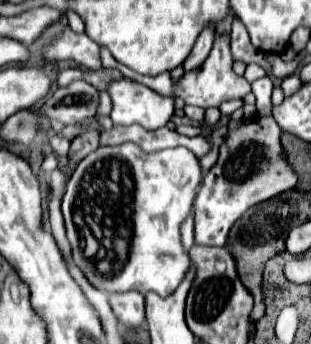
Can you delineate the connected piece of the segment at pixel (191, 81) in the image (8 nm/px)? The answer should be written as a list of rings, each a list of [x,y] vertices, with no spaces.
[[[219,36],[219,38],[215,40],[215,44],[213,44],[213,50],[211,50],[207,62],[203,62],[203,66],[197,68],[193,74],[185,74],[177,86],[171,82],[169,72],[163,72],[163,74],[159,74],[159,76],[143,76],[143,74],[137,74],[137,72],[129,70],[127,66],[119,64],[119,62],[109,54],[109,50],[105,50],[105,48],[101,48],[101,62],[103,62],[105,68],[119,70],[125,78],[133,78],[133,80],[137,80],[139,84],[149,86],[153,92],[157,92],[157,94],[161,94],[161,96],[173,96],[173,94],[177,94],[179,98],[185,100],[185,104],[193,104],[193,106],[201,106],[201,108],[217,108],[217,106],[219,106],[221,102],[225,102],[225,100],[233,100],[233,98],[239,98],[239,100],[241,100],[245,94],[251,92],[251,84],[249,84],[245,78],[237,76],[237,74],[233,72],[233,68],[231,68],[231,66],[233,66],[233,58],[231,58],[231,52],[229,52],[229,36]]]

